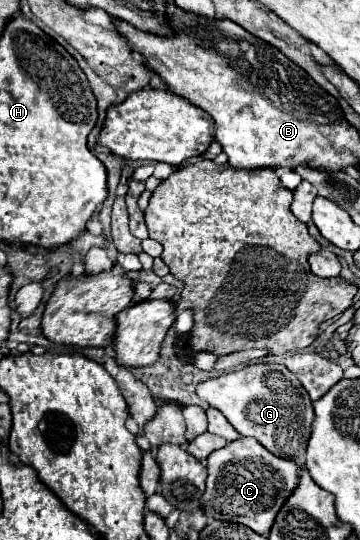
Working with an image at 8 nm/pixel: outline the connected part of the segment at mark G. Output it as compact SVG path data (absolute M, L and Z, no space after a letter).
M278 362L252 364L198 384L196 394L212 408L220 410L240 436L256 438L266 450L280 458L290 458L296 464L304 462L314 410L304 386L290 374L290 370L286 370L286 366Z

